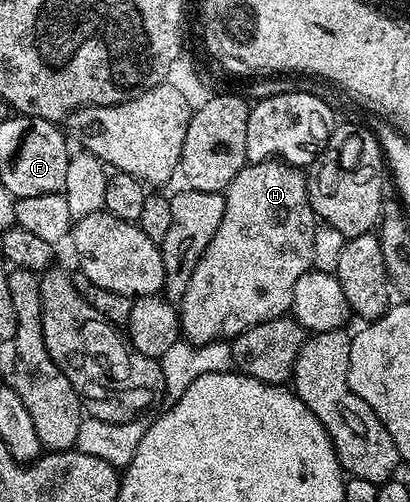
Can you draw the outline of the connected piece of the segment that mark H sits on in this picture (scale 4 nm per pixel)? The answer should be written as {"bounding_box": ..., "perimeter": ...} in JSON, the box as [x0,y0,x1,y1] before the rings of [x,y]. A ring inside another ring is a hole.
{"bounding_box":[179,160,319,346],"perimeter":[[[270,160],[249,162],[237,173],[235,180],[231,180],[224,191],[223,220],[179,300],[184,341],[201,346],[232,340],[255,324],[290,313],[295,284],[299,284],[299,276],[306,274],[313,265],[315,232],[319,225],[314,203],[313,206],[309,203],[309,190],[301,174],[304,173],[298,167],[284,160]]]}

